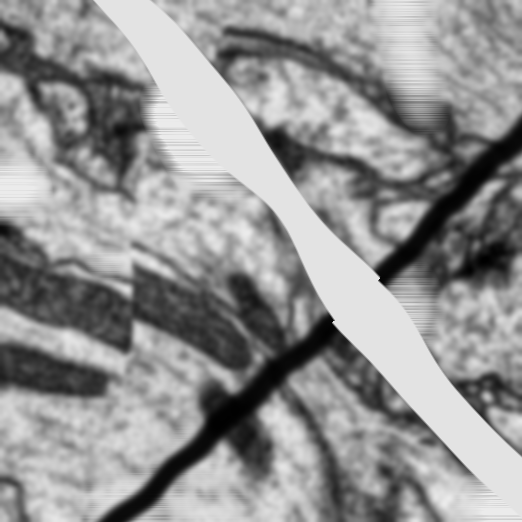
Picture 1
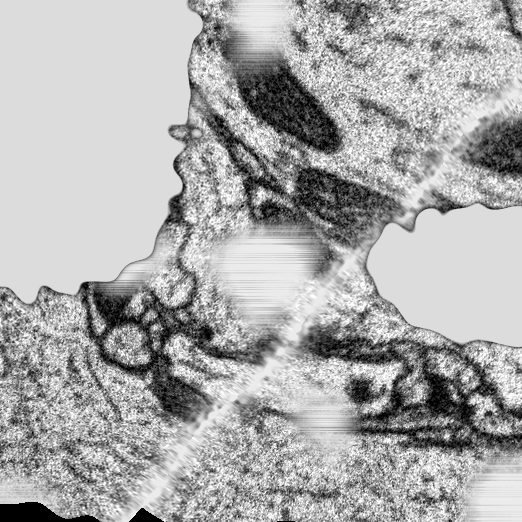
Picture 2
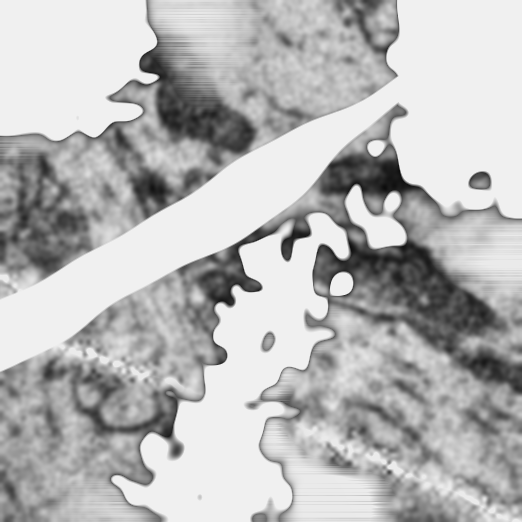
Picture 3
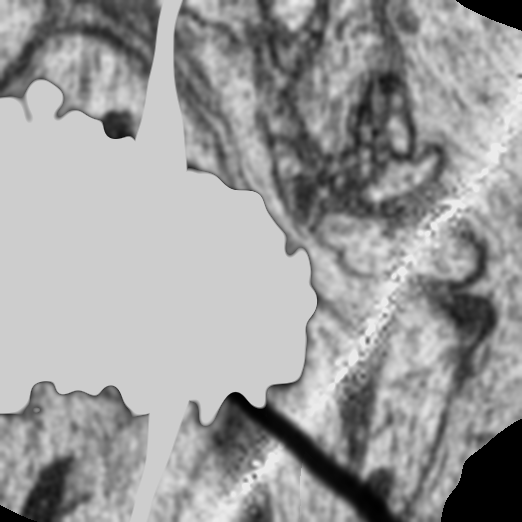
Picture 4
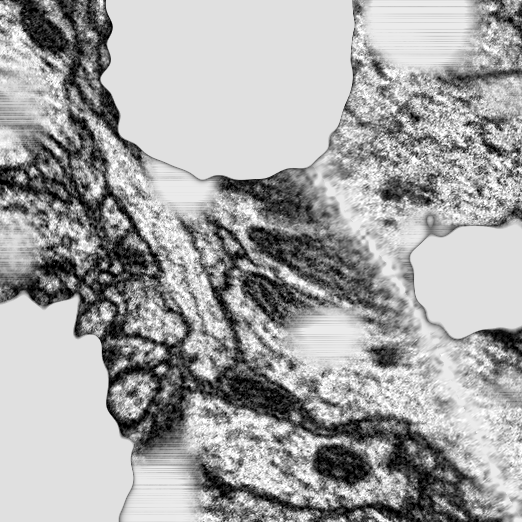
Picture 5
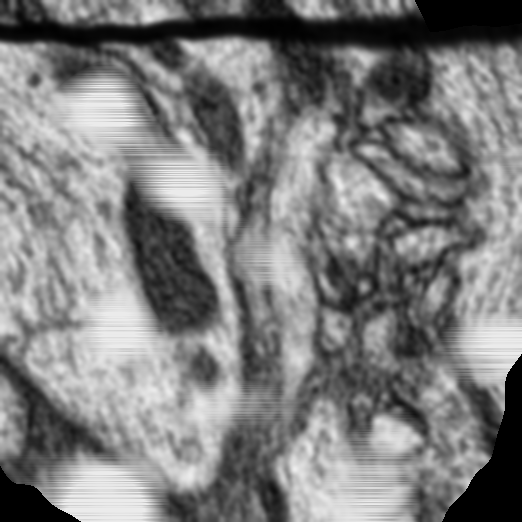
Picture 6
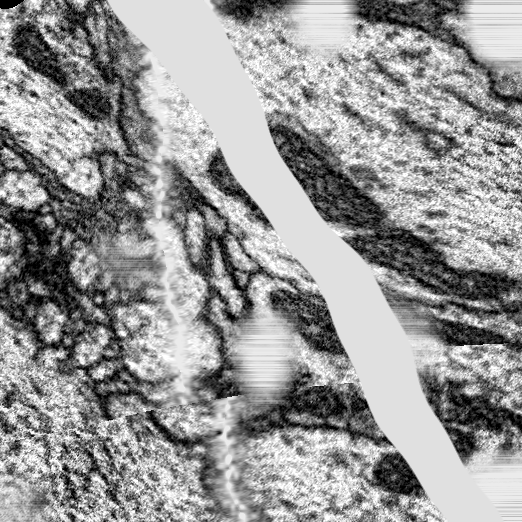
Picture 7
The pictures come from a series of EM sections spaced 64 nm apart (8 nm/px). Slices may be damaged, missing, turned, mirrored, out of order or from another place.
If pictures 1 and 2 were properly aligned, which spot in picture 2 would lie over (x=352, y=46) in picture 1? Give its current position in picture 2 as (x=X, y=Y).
(x=280, y=441)

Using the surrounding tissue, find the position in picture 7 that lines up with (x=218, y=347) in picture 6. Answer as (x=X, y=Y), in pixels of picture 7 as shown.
(x=183, y=150)

